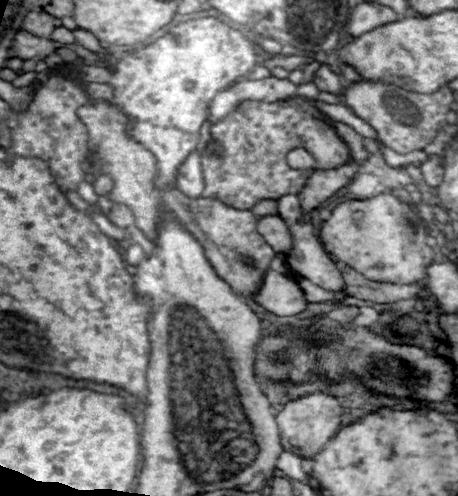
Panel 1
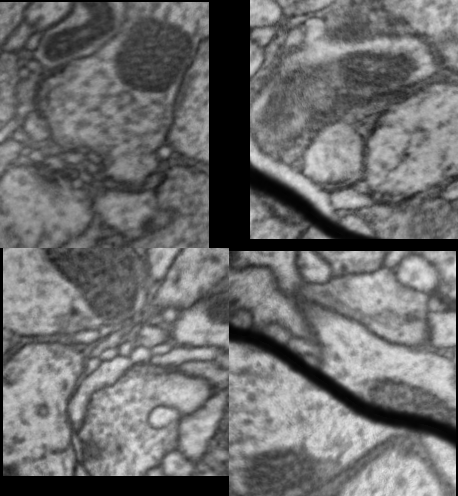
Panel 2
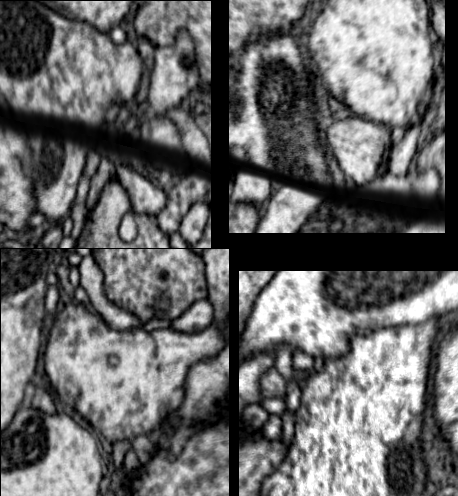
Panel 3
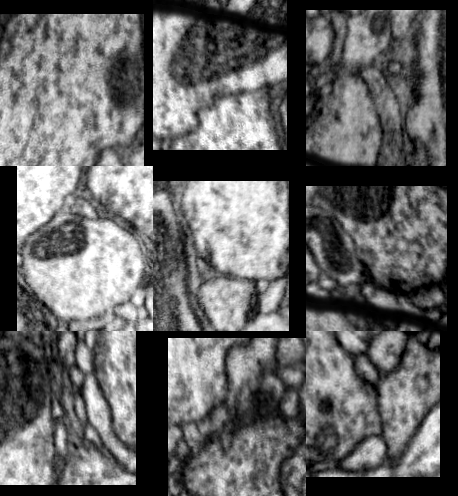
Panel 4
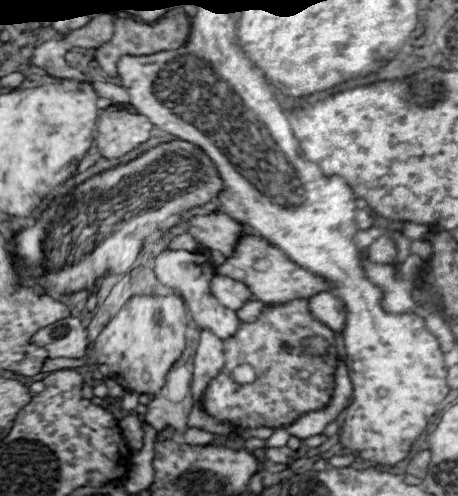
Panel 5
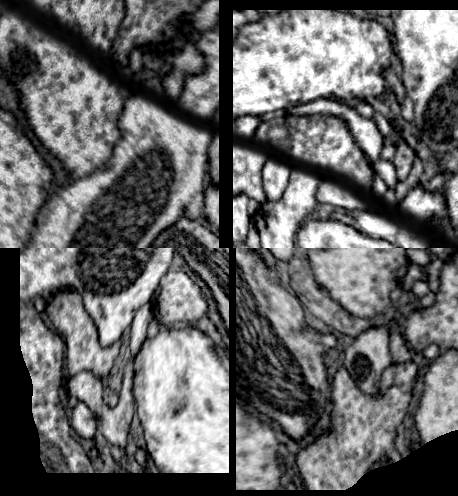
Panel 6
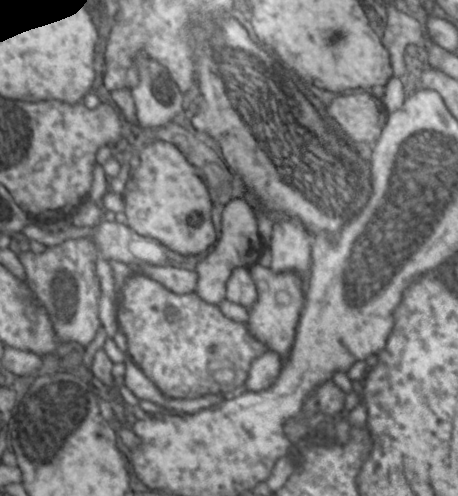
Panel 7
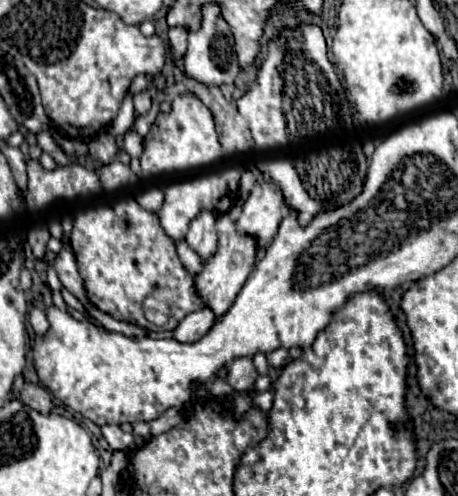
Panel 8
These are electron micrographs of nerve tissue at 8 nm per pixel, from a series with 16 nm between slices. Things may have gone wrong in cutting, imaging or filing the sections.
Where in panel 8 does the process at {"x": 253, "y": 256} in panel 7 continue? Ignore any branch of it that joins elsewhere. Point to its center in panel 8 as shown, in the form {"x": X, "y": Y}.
{"x": 216, "y": 187}

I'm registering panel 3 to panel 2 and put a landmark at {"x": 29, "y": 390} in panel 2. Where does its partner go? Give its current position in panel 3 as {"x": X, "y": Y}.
{"x": 90, "y": 371}

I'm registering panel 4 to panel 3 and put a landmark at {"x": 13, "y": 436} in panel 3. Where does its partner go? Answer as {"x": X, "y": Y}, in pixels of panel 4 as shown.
{"x": 51, "y": 232}

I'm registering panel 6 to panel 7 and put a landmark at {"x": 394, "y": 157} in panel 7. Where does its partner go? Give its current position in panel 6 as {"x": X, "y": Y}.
{"x": 151, "y": 259}

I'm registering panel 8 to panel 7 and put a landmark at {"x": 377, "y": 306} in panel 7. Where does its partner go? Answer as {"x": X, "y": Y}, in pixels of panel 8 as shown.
{"x": 319, "y": 297}

